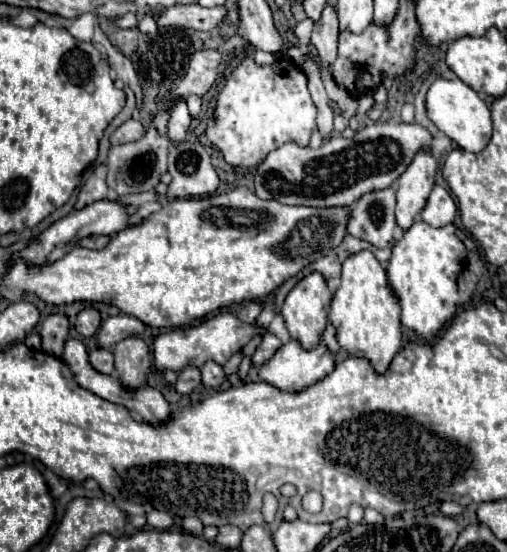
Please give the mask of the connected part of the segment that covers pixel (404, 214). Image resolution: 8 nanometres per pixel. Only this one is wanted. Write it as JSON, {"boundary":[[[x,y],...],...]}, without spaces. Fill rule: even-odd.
{"boundary":[[[421,150],[407,172],[399,176],[395,218],[401,230],[409,230],[419,212],[425,208],[425,202],[435,186],[435,168],[437,160],[433,158],[433,154]]]}

